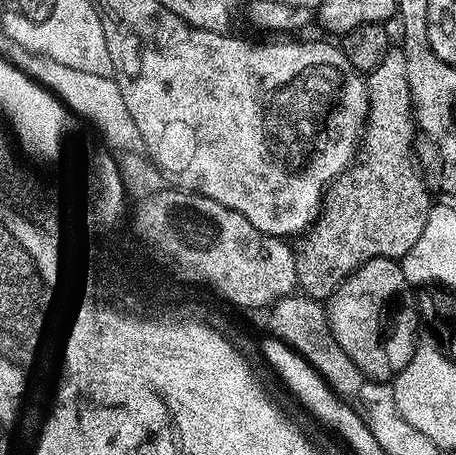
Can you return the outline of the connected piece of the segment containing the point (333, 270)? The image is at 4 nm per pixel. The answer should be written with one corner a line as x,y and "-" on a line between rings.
389,50
387,57
382,61
382,65
378,65
378,69
367,72
366,82
368,85
368,122
364,129
362,150
359,152
358,161
353,162
352,166
336,180
335,184
328,188
322,214
320,218
316,220
311,230
307,232
306,238
303,240
303,242
305,241
304,252
301,250
298,255
298,275
302,280
303,294
321,301
331,297
331,295
336,292
337,287
339,287
353,271
360,268
361,263
365,263
371,259
403,260
404,255
410,253
410,249
414,249
414,241
418,241
418,237
422,237
422,229
426,229
426,217
434,205
433,196
430,194
428,186
424,184
424,176
420,174
420,167
416,163
416,148
414,144
418,134
418,124
414,118
412,109
412,90
406,81
406,57
404,56
403,50

